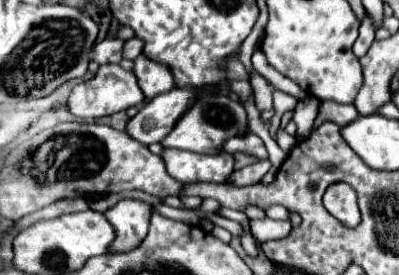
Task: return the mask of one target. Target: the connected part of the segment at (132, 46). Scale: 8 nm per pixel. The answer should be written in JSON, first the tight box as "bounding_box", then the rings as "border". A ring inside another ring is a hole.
{"bounding_box":[123,38,145,60],"border":[[[131,38],[125,42],[125,48],[123,48],[123,58],[129,58],[129,60],[135,60],[141,52],[143,52],[143,46],[145,42],[137,40],[137,38]]]}

